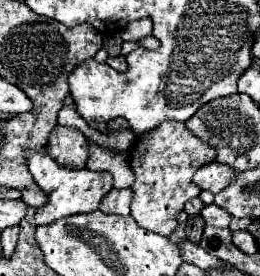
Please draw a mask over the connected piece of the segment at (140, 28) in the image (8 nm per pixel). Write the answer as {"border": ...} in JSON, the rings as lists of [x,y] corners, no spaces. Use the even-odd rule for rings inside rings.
{"border":[[[141,18],[141,20],[135,20],[135,22],[129,22],[123,30],[123,40],[139,40],[139,38],[145,38],[149,36],[153,30],[153,24],[149,18]]]}

